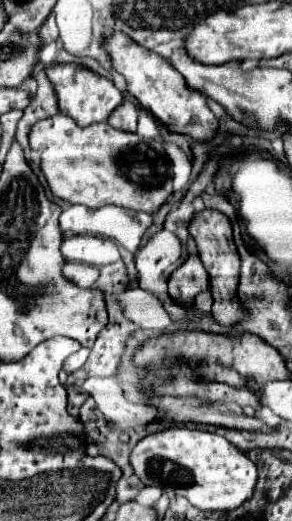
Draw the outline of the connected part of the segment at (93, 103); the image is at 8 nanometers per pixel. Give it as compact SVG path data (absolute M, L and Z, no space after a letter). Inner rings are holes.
M59 63L59 65L49 67L47 77L55 85L61 113L67 113L69 117L73 117L77 121L77 125L81 125L81 127L87 127L97 121L107 121L107 117L115 111L115 107L119 107L123 103L123 95L113 85L111 79L101 77L89 69L77 67L73 63L69 63L69 65Z

